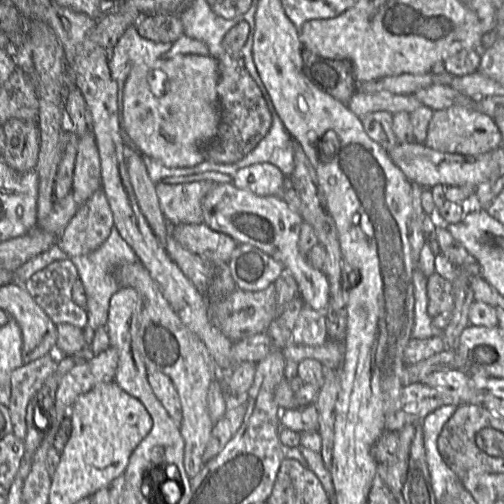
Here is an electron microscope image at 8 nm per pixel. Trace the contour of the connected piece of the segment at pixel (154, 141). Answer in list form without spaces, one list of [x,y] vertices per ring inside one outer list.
[[[178,54],[170,59],[133,64],[122,96],[122,118],[130,140],[143,154],[166,167],[193,167],[204,161],[205,149],[216,137],[221,119],[218,79],[217,60],[210,55]]]

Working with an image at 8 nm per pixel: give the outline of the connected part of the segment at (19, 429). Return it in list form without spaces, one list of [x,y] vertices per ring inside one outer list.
[[[47,354],[11,373],[8,409],[13,426],[12,433],[21,440],[25,439],[27,433],[27,406],[45,380],[55,374],[57,359],[56,354]]]

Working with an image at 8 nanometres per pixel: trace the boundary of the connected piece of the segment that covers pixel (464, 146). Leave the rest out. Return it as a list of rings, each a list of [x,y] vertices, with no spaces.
[[[451,106],[434,111],[424,145],[443,153],[479,155],[502,146],[501,140],[501,133],[492,117],[482,111]]]

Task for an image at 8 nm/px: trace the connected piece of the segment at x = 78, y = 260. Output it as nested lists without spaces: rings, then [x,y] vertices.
[[[113,226],[108,237],[96,250],[86,255],[72,257],[71,260],[77,269],[78,278],[82,281],[86,293],[87,324],[95,330],[106,326],[111,296],[120,289],[114,271],[120,265],[138,261],[137,256],[120,236],[117,228]]]

